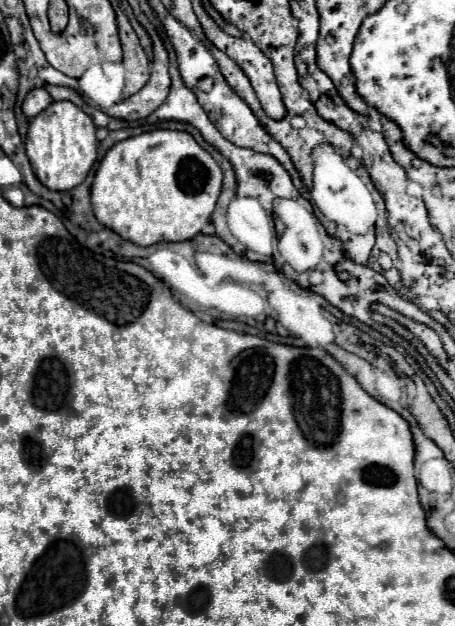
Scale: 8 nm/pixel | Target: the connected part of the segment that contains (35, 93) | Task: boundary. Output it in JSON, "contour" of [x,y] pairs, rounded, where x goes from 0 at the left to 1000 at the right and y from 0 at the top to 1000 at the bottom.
{"contour":[[[75,141],[62,147],[53,166],[48,166],[48,179],[62,185],[62,188],[75,188],[84,185],[97,173],[105,173],[114,166],[114,157],[110,150],[97,144],[97,141]]]}

